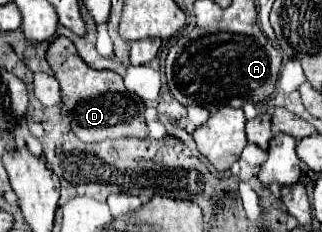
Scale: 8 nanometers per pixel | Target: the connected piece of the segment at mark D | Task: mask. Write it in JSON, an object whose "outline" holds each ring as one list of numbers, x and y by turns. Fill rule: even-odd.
{"outline":[[56,36,50,42,46,60,60,82,62,104,68,108,72,130,82,142,102,142,122,136,148,136,148,126,144,122,144,102,124,88,120,74,110,70,94,70,84,64,74,44,66,36]]}

